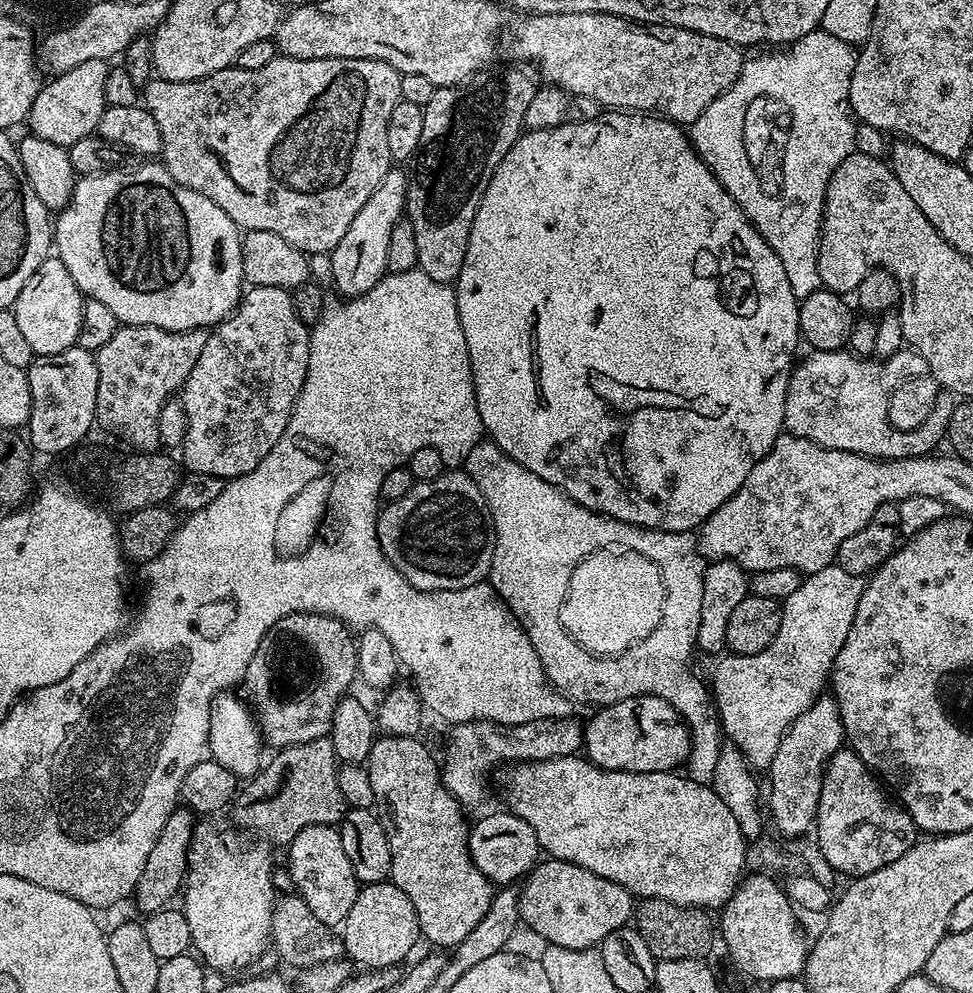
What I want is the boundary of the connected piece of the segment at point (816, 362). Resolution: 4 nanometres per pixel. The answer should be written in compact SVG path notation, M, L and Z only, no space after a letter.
M815 350L807 353L809 356L799 361L792 369L792 377L788 380L786 390L786 410L784 411L784 426L789 436L801 436L807 440L812 440L816 444L821 444L823 448L833 448L843 452L853 452L859 456L874 456L877 460L901 460L911 456L926 456L933 451L932 448L939 440L945 439L948 430L948 420L952 417L954 407L954 397L951 392L944 390L940 397L932 404L932 409L924 416L924 376L929 375L928 367L924 359L917 352L911 350L901 350L888 359L863 358L856 355L851 350L841 350L838 352L818 352Z

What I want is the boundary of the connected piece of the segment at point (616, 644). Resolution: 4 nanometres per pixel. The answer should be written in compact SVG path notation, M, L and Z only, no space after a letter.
M613 546L599 548L594 554L582 558L570 574L570 586L566 590L566 598L562 602L560 621L565 632L574 642L578 642L594 656L619 656L621 652L642 642L660 624L664 613L664 579L642 554L638 554L630 546Z

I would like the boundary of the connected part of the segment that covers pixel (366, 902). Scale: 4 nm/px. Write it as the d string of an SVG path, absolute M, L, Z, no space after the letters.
M366 884L357 891L354 906L350 906L350 914L346 914L342 939L343 951L353 965L360 964L356 966L368 970L395 968L403 965L403 960L415 950L416 940L421 939L418 914L414 914L410 898L406 898L396 884Z

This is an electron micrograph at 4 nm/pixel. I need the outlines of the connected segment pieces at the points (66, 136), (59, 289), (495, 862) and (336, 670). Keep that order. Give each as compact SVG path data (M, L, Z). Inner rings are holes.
M91 60L82 62L82 66L74 66L74 70L53 75L52 81L41 87L28 111L26 124L32 127L29 128L31 135L67 149L78 142L78 138L93 135L106 107L104 91L109 67L109 61Z
M52 254L30 274L30 282L22 286L14 311L18 326L26 337L33 357L62 354L62 350L77 347L78 329L82 326L82 306L86 297L78 290L70 270L61 262L59 256Z
M501 810L482 817L477 824L475 821L469 827L468 853L474 866L478 866L478 870L482 870L482 874L486 874L493 885L512 886L523 881L536 867L541 859L542 849L530 822L518 818L510 811Z
M313 612L290 614L270 629L260 643L260 649L254 654L250 666L246 666L242 696L260 726L261 737L267 743L269 740L274 746L273 749L279 750L298 746L302 742L323 740L331 733L336 703L351 689L348 687L358 680L356 642L357 637L341 620ZM268 680L276 688L288 689L285 692L268 692Z

